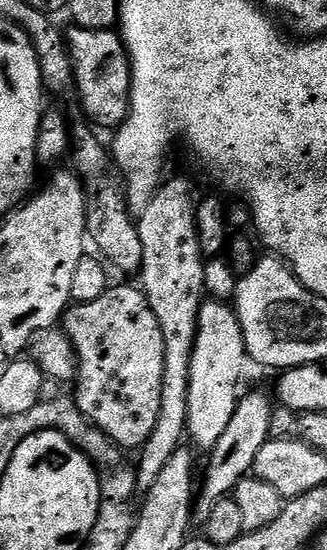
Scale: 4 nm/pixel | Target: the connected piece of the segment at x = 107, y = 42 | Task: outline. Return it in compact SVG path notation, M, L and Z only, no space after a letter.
M78 26L68 27L65 35L67 49L71 51L77 101L88 116L84 117L100 129L118 130L131 109L131 60L122 35L109 28L94 32Z

